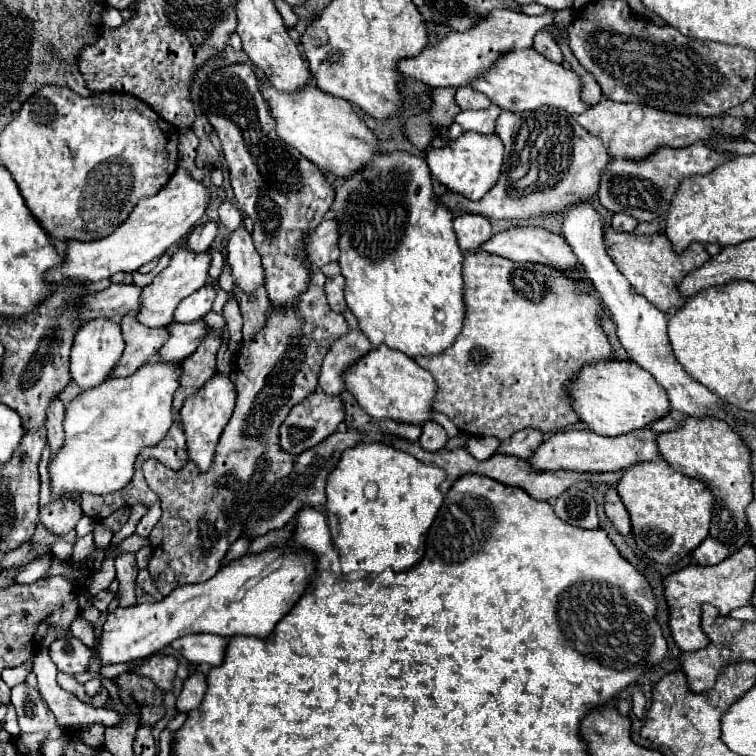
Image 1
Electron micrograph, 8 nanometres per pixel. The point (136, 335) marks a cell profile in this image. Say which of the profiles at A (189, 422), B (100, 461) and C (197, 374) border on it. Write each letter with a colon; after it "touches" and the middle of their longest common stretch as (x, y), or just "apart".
A: apart
B: touches (136, 370)
C: apart

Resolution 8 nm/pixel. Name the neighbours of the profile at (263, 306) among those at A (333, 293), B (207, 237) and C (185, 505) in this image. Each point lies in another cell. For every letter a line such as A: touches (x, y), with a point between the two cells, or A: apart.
A: apart
B: apart
C: touches (260, 330)

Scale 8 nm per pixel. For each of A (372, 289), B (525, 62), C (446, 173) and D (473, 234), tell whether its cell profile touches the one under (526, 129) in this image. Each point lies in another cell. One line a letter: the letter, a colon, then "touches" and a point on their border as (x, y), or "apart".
A: touches (442, 205)
B: touches (539, 108)
C: touches (497, 177)
D: touches (479, 214)

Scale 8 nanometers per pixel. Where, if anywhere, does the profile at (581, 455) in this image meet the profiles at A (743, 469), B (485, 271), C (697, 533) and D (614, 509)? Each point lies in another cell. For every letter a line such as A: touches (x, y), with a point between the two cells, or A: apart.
A: touches (657, 446)
B: touches (554, 431)
C: touches (641, 462)
D: apart

